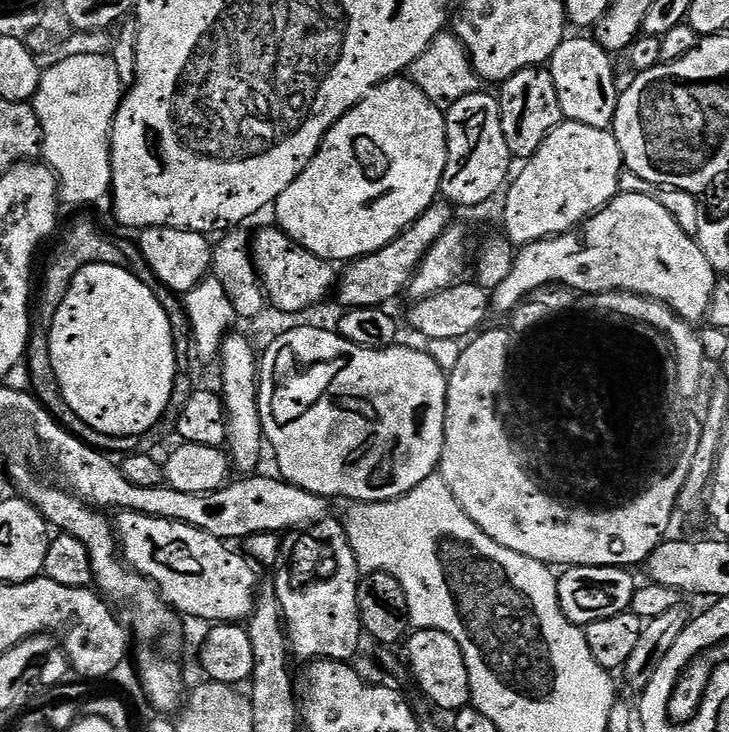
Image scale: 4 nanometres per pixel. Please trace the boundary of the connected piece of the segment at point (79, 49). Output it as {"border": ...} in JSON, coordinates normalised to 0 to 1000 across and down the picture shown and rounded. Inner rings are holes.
{"border":[[[143,41],[106,42],[100,46],[96,57],[91,57],[88,71],[93,75],[100,71],[104,77],[89,75],[82,79],[89,82],[82,82],[67,93],[64,89],[47,133],[47,146],[60,179],[58,213],[82,249],[82,268],[89,280],[132,279],[141,268],[144,272],[150,266],[154,255],[154,173],[173,119],[163,109],[155,78],[148,74],[137,77],[143,70],[150,70],[148,48]]]}

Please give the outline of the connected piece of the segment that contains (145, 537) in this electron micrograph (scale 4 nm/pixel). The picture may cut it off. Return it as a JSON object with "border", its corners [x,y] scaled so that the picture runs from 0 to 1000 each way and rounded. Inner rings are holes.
{"border":[[[166,698],[160,705],[165,706],[158,706],[156,716],[162,723],[162,743],[174,769],[209,794],[215,809],[248,843],[335,850],[346,840],[354,813],[351,776],[318,750],[322,747],[255,713],[224,710],[193,699]]]}

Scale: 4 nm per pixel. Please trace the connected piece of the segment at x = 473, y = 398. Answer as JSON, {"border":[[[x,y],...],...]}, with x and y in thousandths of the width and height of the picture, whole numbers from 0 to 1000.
{"border":[[[687,447],[663,454],[636,470],[636,482],[634,489],[628,489],[628,500],[613,510],[609,623],[604,627],[602,643],[623,680],[628,680],[634,697],[639,697],[639,702],[645,702],[652,716],[667,730],[672,730],[672,735],[678,735],[683,746],[694,746],[694,751],[705,751],[705,757],[722,757],[722,762],[733,762],[753,773],[771,770],[770,773],[866,777],[867,770],[882,772],[889,758],[918,731],[922,704],[929,704],[930,699],[930,675],[936,675],[936,663],[941,660],[938,639],[933,639],[927,650],[916,650],[911,661],[900,661],[900,667],[894,667],[894,672],[889,672],[883,683],[872,683],[867,694],[856,694],[856,699],[834,699],[834,705],[774,699],[768,689],[746,683],[746,678],[741,678],[741,672],[735,672],[735,667],[730,667],[730,661],[719,656],[719,645],[713,645],[713,634],[708,634],[708,623],[702,623],[702,612],[697,612],[697,601],[691,601],[691,590],[686,590],[680,568],[675,568],[675,536],[686,530],[686,508],[694,505],[691,475],[697,475],[697,451]]]}

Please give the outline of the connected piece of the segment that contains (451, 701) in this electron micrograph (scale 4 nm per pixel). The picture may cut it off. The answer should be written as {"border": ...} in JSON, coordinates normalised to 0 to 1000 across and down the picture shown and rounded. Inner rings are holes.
{"border":[[[572,858],[558,870],[560,907],[565,911],[565,923],[576,939],[576,945],[598,967],[605,967],[613,975],[623,975],[628,970],[643,966],[647,960],[645,943],[645,921],[639,915],[639,899],[617,872],[606,861],[594,858]]]}

